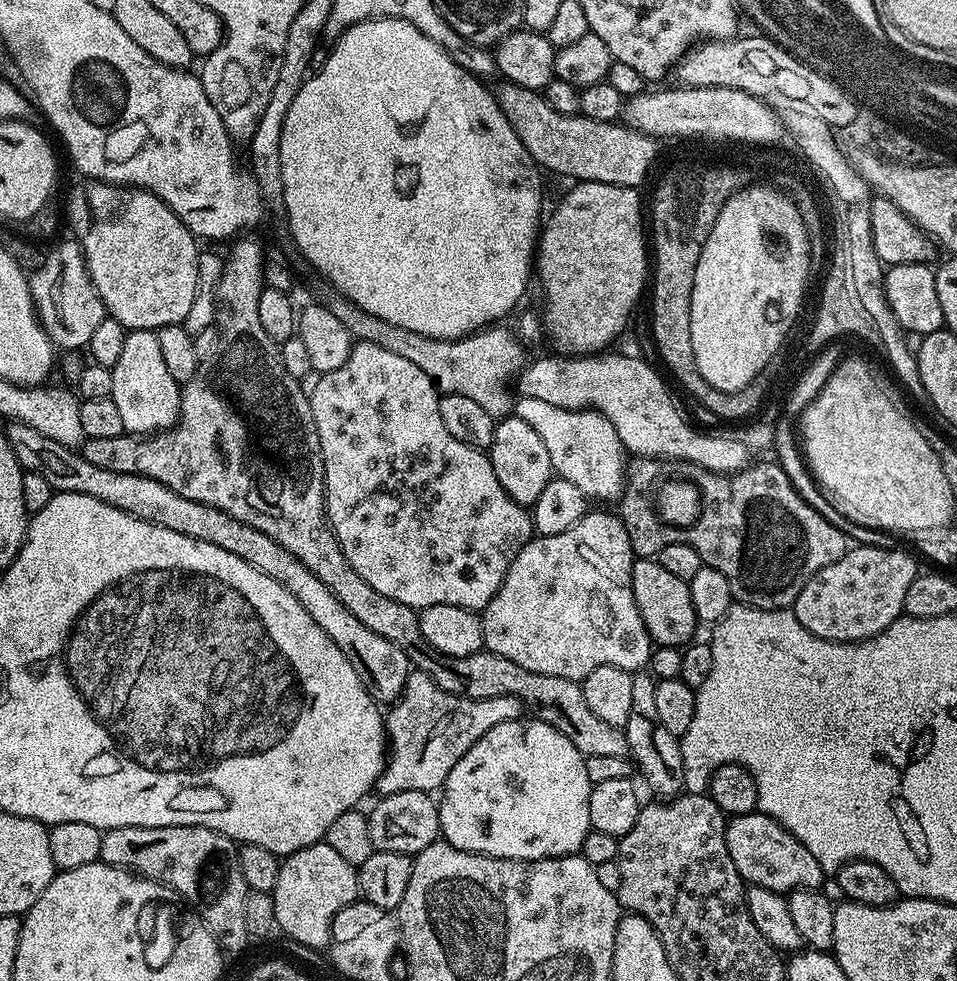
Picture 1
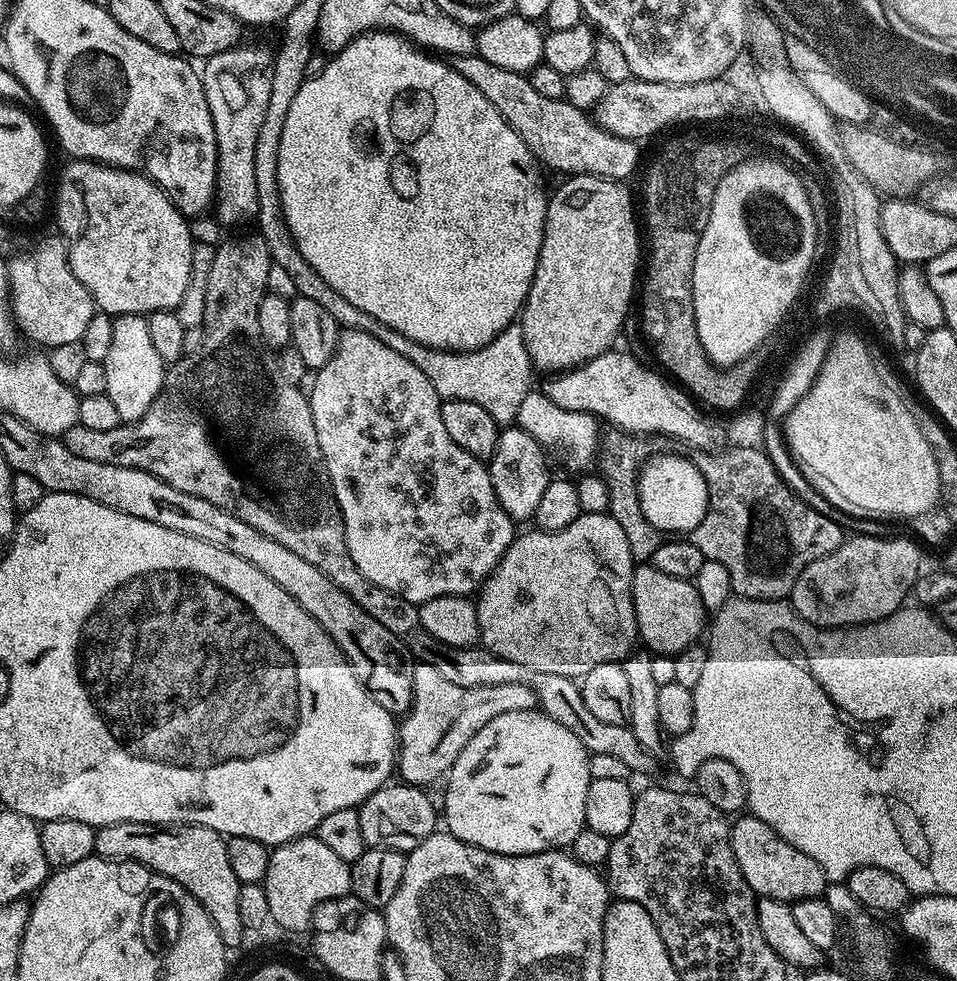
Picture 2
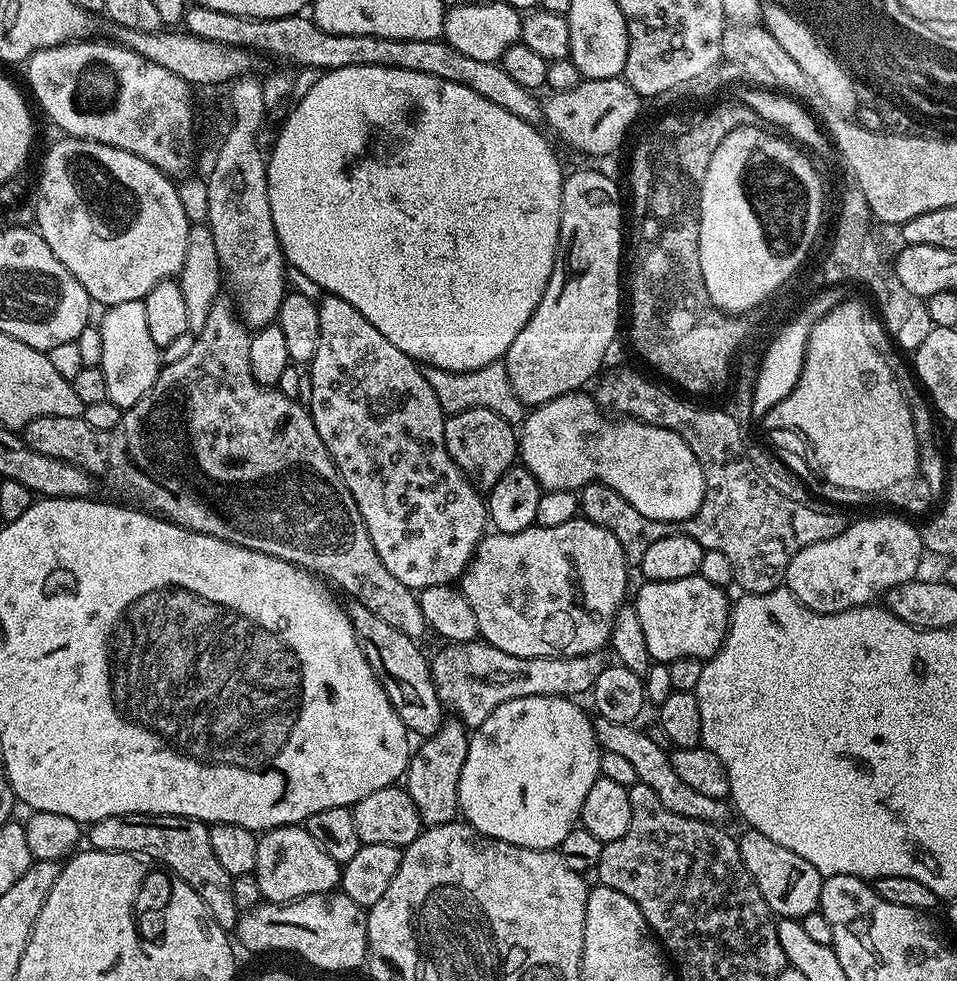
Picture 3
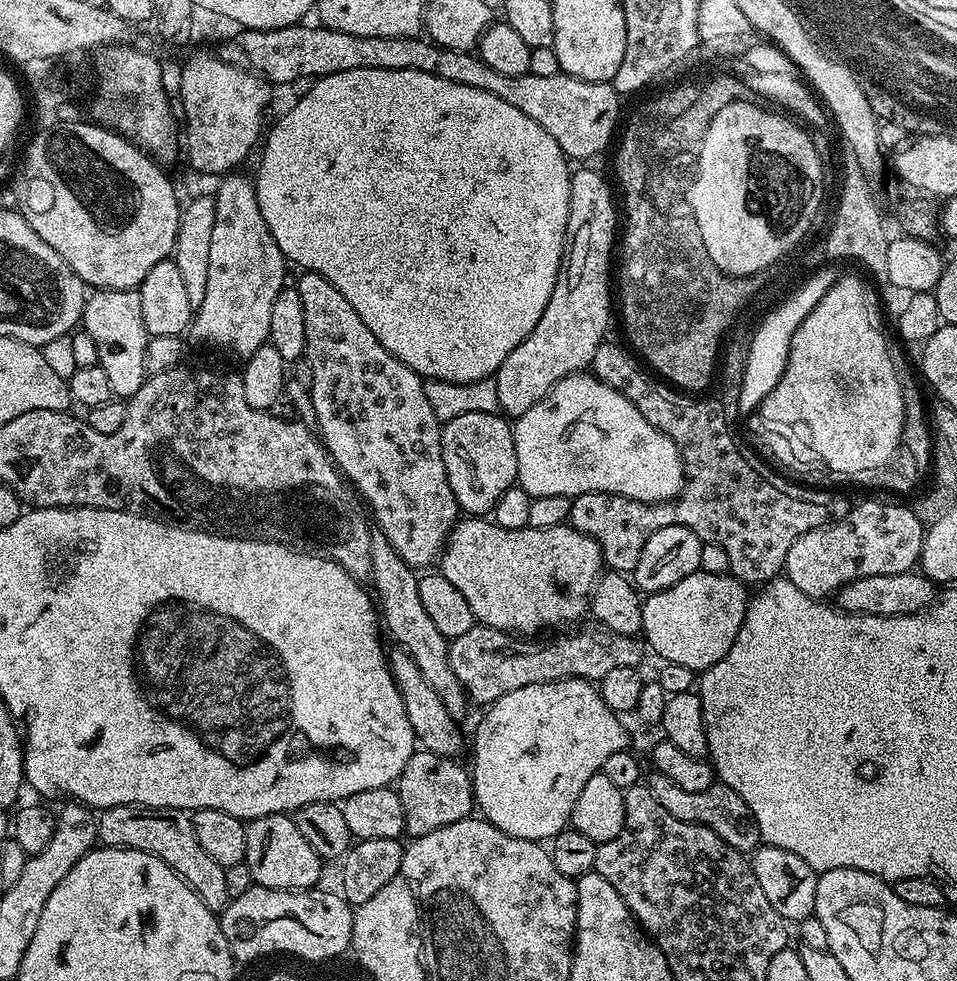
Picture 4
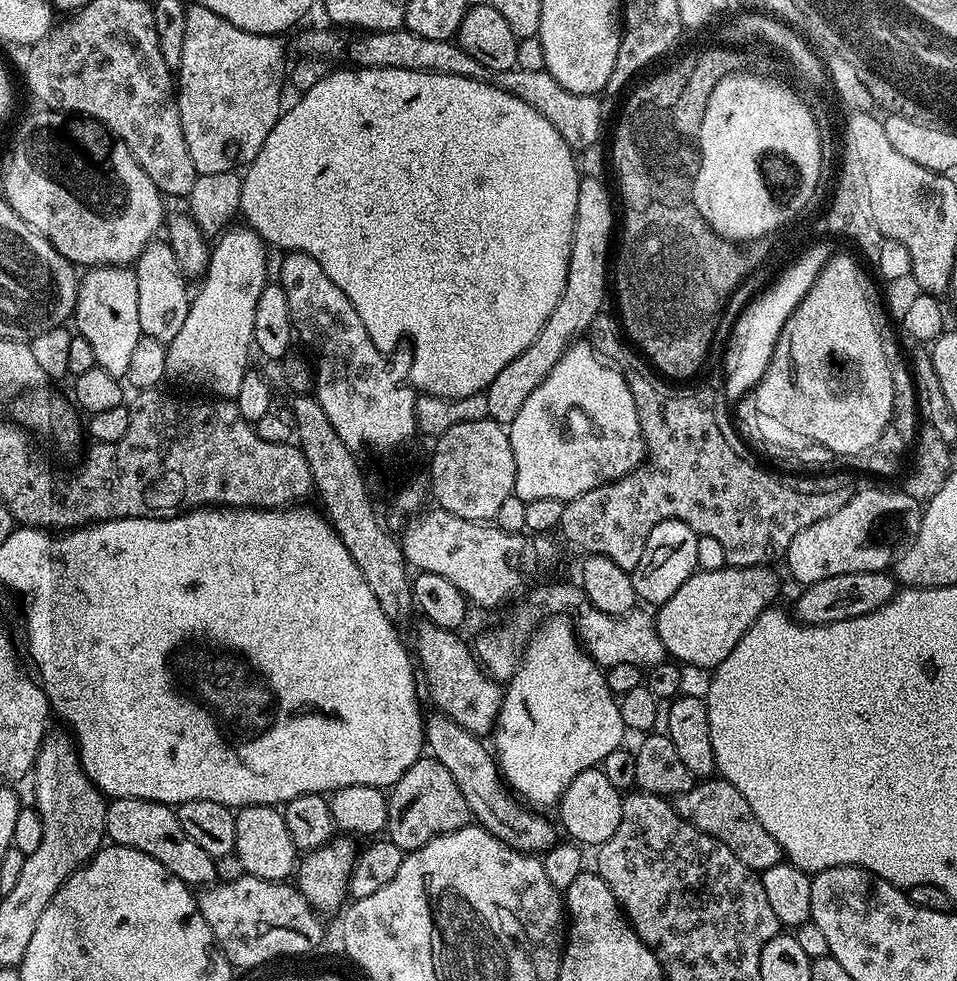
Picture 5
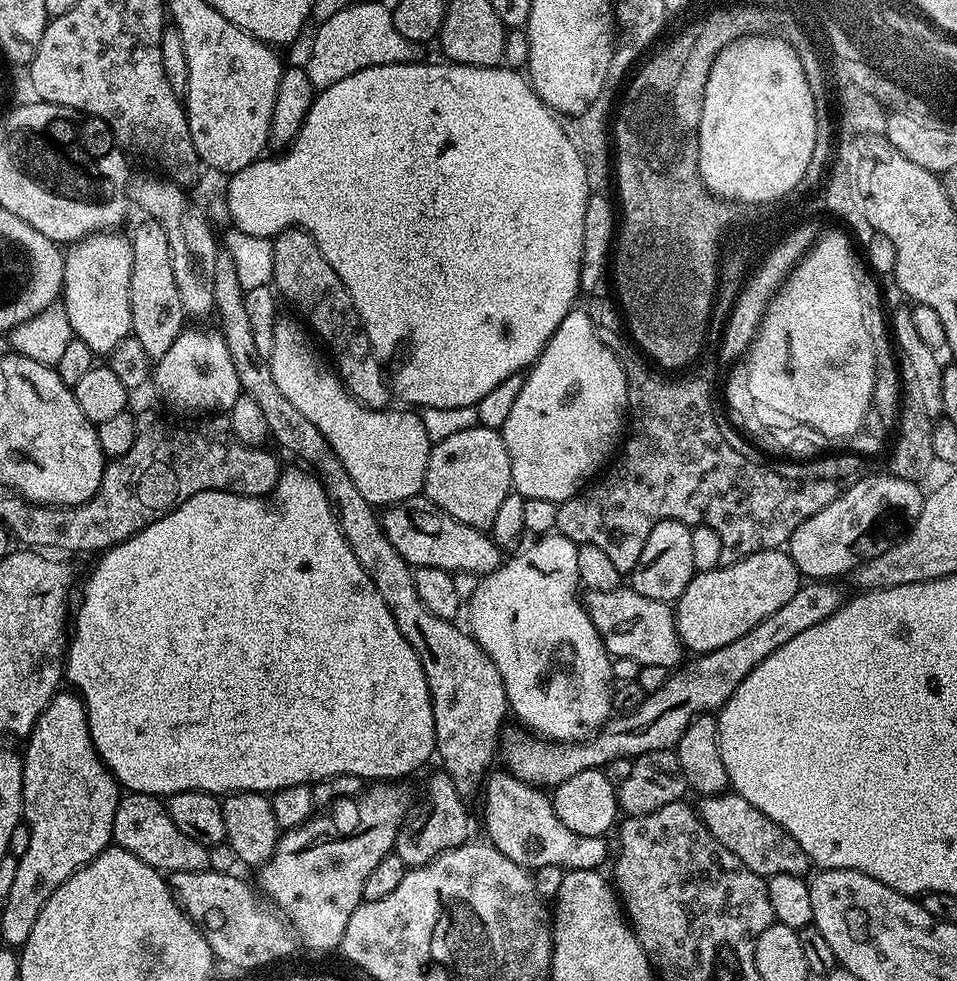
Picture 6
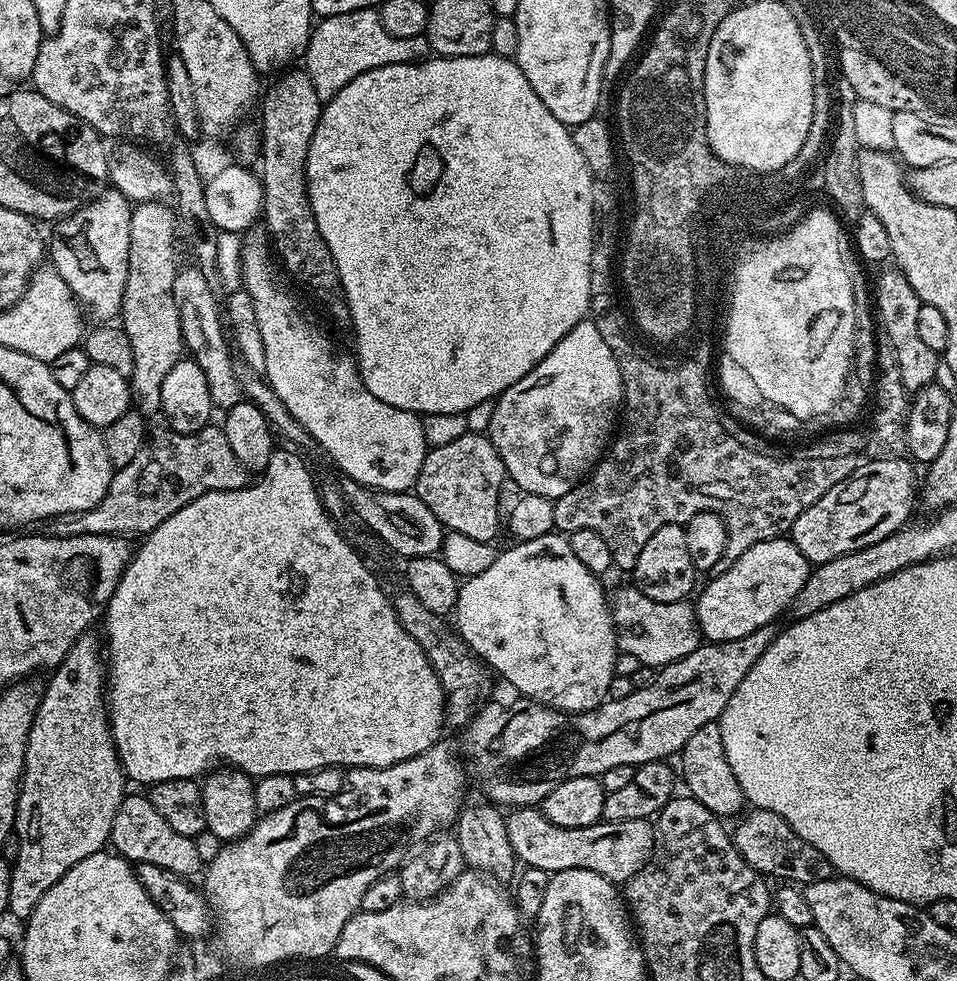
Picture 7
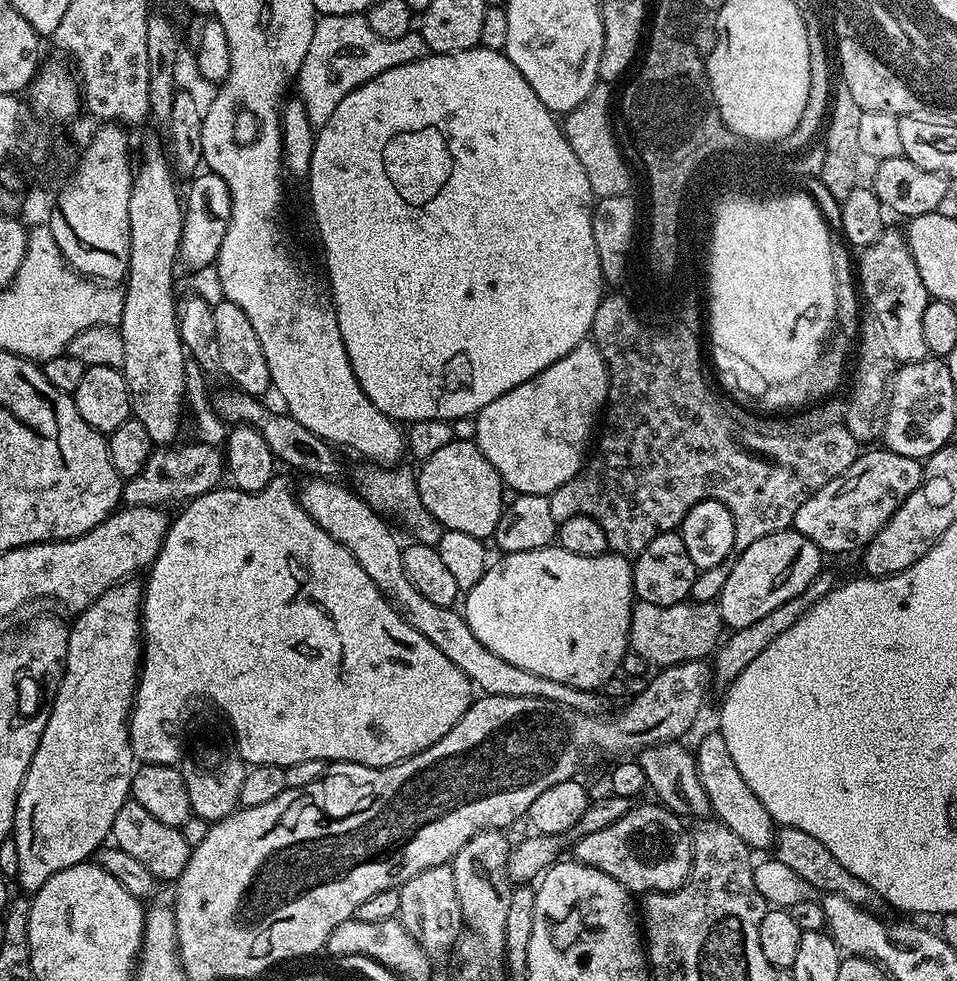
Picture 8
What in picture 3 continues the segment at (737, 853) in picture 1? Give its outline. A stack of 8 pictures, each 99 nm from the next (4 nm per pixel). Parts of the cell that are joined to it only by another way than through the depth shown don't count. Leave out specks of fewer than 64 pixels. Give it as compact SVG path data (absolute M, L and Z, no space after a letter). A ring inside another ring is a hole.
M744 830L744 833L739 833L738 843L742 862L750 878L754 878L754 886L758 886L762 898L766 898L772 913L780 918L799 920L819 909L825 877L814 870L814 866L810 866L806 858L798 858L798 854L786 850L786 846L778 846L778 842L766 838L766 834L761 832Z

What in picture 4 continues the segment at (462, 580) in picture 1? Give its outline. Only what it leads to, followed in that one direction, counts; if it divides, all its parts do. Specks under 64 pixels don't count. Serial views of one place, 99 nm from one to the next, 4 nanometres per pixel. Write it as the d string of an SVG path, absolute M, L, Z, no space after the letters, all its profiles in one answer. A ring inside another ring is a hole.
M301 271L299 275L300 277L294 280L294 286L298 290L298 298L302 298L302 315L306 321L306 346L302 360L303 363L308 363L308 372L312 375L310 391L314 402L314 414L316 415L314 428L318 433L318 439L327 450L328 455L331 456L332 463L336 465L340 475L354 489L355 495L359 499L361 496L368 503L369 509L367 508L367 511L370 516L370 511L372 511L372 516L376 519L375 527L388 539L390 546L394 546L397 554L407 564L412 565L413 569L424 570L420 568L426 567L427 564L435 565L439 561L444 544L452 532L452 525L461 515L458 502L454 498L454 490L450 490L450 482L446 482L446 466L442 462L442 446L440 445L442 421L430 407L430 401L426 398L424 380L421 376L414 370L410 370L410 366L406 366L398 358L394 358L388 353L386 346L382 346L382 342L378 342L378 338L374 338L374 334L370 334L366 322L362 322L362 318L358 318L358 310L354 310L354 306L350 306L350 302L346 302L346 298L342 298L342 294L338 294L335 286L326 278L322 278L322 274Z

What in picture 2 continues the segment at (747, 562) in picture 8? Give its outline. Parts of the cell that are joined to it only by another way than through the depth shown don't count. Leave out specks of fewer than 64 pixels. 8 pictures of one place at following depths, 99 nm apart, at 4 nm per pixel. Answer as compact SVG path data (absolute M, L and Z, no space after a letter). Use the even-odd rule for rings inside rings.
M644 562L632 573L632 601L636 630L643 647L652 654L675 654L686 650L701 639L706 628L704 600L692 580L670 578L651 563Z

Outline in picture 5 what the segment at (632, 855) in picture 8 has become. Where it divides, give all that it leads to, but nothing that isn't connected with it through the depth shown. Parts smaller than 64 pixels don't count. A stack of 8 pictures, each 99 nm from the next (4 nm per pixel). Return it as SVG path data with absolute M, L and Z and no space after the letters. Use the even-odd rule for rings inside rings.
M433 711L431 715L424 722L427 751L435 760L442 762L442 766L450 770L454 782L458 782L458 790L462 790L462 798L466 798L466 806L470 806L472 811L472 820L520 852L543 854L556 844L558 837L554 824L552 829L551 822L544 817L547 815L536 810L526 810L525 805L513 795L500 774L500 766L489 745L487 748L481 737L462 730L454 718L438 711Z

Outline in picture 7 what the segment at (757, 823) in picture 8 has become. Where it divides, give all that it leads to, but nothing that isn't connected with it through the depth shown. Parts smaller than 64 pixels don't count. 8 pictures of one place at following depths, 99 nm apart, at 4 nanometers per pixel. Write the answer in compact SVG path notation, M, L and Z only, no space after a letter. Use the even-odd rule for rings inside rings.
M719 723L707 724L693 734L690 742L678 753L678 772L687 795L692 796L706 810L710 810L721 818L736 818L745 811L746 801L742 786L738 786L738 778L734 778L734 770L730 770L730 762L726 758L726 746L722 746L722 730Z

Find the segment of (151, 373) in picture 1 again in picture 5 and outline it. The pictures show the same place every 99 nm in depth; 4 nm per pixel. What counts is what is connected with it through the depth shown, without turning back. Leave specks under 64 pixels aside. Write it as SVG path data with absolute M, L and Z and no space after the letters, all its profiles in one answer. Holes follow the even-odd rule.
M118 264L92 266L76 286L75 331L94 349L96 367L117 378L127 377L130 357L142 335L138 322L138 278L131 267Z

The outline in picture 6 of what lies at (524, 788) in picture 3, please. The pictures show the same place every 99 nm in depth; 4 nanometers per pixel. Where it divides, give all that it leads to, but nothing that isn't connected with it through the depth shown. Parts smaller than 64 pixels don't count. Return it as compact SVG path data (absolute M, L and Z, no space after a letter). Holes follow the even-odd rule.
M559 534L541 536L533 539L531 542L533 543L532 545L529 543L523 550L509 555L512 556L509 560L507 557L499 568L494 569L493 572L487 573L487 575L481 579L484 581L473 590L472 601L470 601L469 604L467 601L466 604L466 616L468 612L469 624L467 624L467 627L470 629L470 635L482 646L482 650L486 650L486 654L494 662L494 666L498 666L498 674L502 674L502 682L506 686L508 707L511 715L513 717L516 715L517 718L521 720L517 720L521 725L524 725L531 733L537 734L543 739L555 740L557 742L579 742L589 739L593 732L599 732L613 715L613 657L609 656L604 648L602 638L598 634L594 622L588 616L588 609L585 601L581 599L581 597L580 600L576 597L576 588L579 589L581 587L580 575L578 574L578 545L570 538Z

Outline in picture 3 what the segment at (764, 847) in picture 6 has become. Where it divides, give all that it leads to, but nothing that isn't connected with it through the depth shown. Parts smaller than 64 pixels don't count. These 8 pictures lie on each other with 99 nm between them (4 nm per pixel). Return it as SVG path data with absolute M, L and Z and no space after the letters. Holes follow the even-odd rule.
M596 716L594 720L596 729L596 741L601 749L610 754L618 754L625 757L634 766L634 774L639 783L650 786L654 794L658 794L658 802L666 810L678 814L682 818L694 818L695 820L705 820L711 824L723 825L730 808L725 801L706 798L706 794L698 794L698 790L690 790L678 774L674 774L670 763L669 753L660 749L661 741L655 740L652 736L647 736L644 732L639 732L632 724L619 724L618 722L606 722L606 718Z

